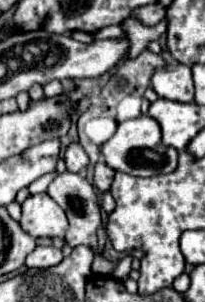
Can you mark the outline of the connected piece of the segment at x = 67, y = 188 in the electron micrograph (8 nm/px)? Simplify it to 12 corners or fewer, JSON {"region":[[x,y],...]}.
{"region":[[57,175],[47,193],[63,207],[71,247],[95,251],[91,271],[109,275],[116,264],[98,251],[101,209],[83,175]]}

